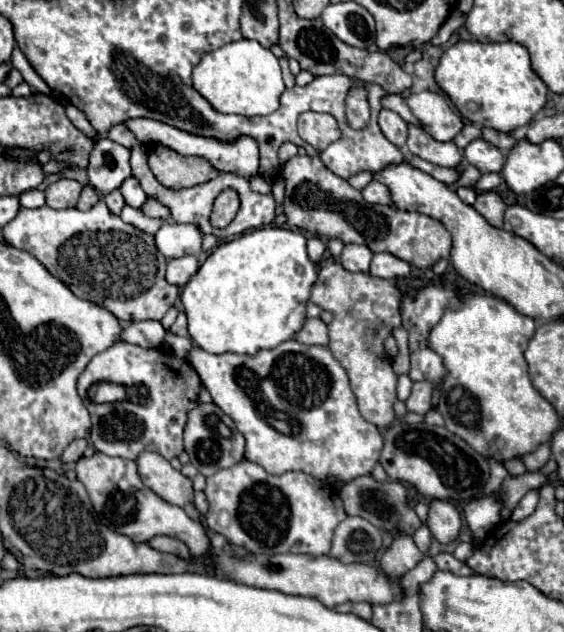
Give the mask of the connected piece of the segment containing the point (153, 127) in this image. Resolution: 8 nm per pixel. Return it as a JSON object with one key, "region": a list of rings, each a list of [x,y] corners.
{"region":[[[128,119],[126,125],[136,135],[136,139],[142,141],[142,143],[154,141],[154,143],[162,143],[162,145],[178,151],[180,155],[206,157],[218,171],[232,171],[232,173],[238,173],[246,179],[258,175],[260,149],[256,145],[256,139],[252,139],[252,137],[236,137],[236,141],[216,141],[214,137],[200,137],[200,135],[180,131],[172,125],[166,125],[166,123],[160,123],[160,121],[154,121],[154,119]]]}

